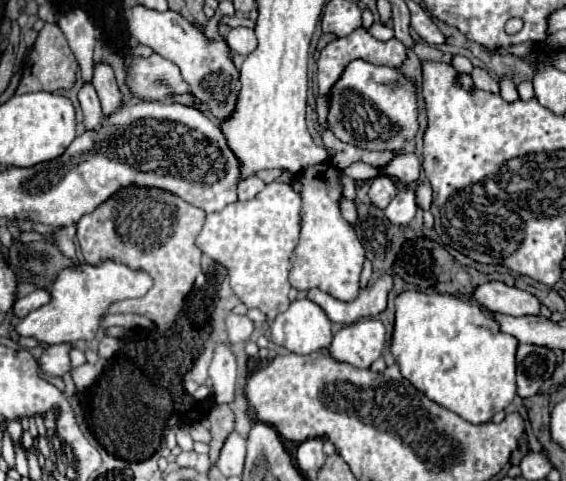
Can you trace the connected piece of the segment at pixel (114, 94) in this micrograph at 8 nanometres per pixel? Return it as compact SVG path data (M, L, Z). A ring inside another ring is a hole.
M98 64L94 66L94 80L92 80L98 98L102 102L102 114L104 118L110 118L110 114L118 112L124 102L122 102L122 92L114 80L114 72L108 64Z

